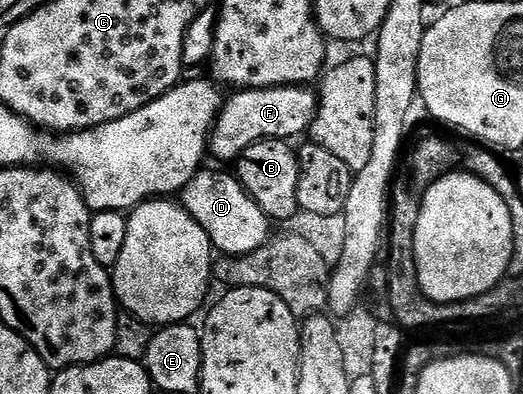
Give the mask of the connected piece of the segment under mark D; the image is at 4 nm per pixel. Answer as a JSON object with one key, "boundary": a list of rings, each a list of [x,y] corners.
{"boundary":[[[201,169],[194,178],[189,181],[184,190],[179,192],[179,202],[198,221],[210,237],[213,248],[221,256],[231,257],[234,255],[245,255],[254,253],[254,249],[268,242],[273,234],[273,220],[269,219],[235,174],[208,171]]]}

